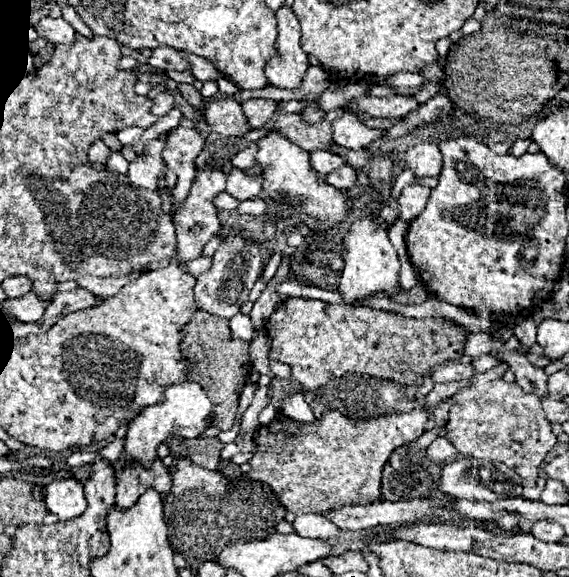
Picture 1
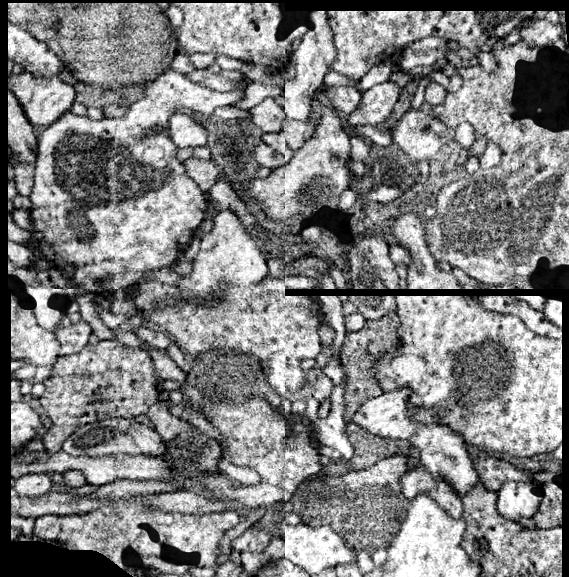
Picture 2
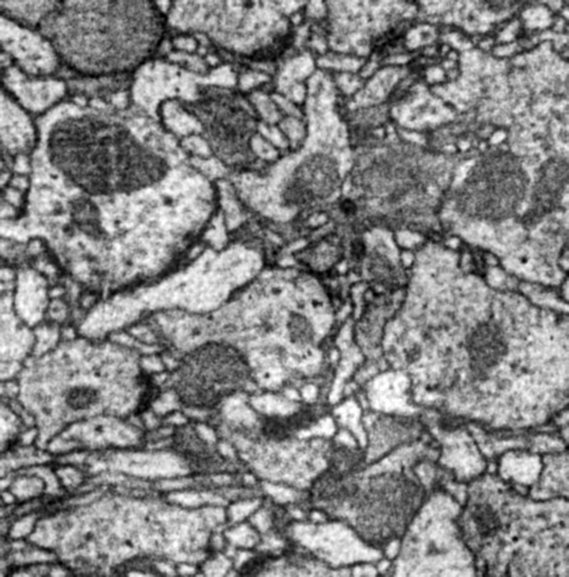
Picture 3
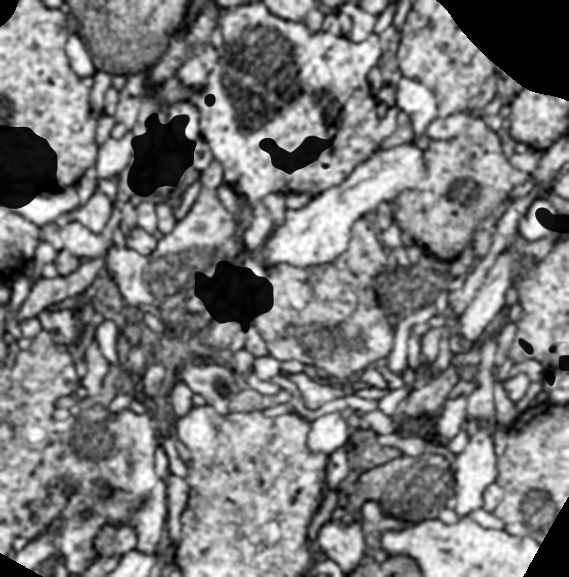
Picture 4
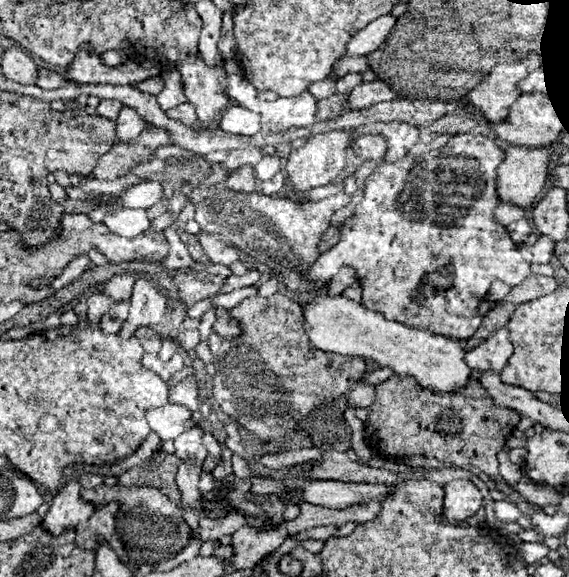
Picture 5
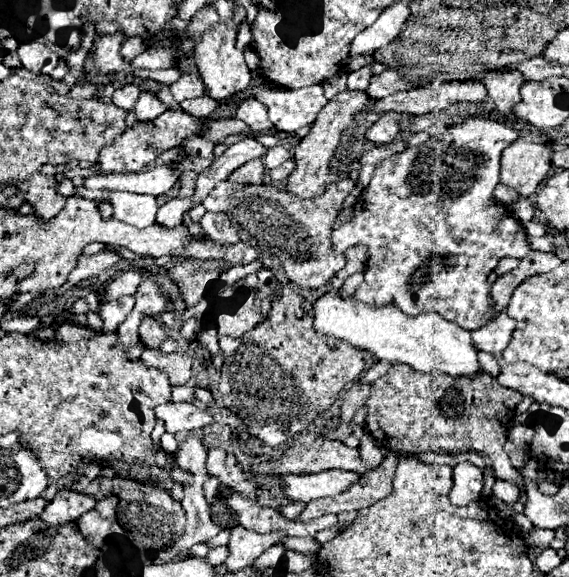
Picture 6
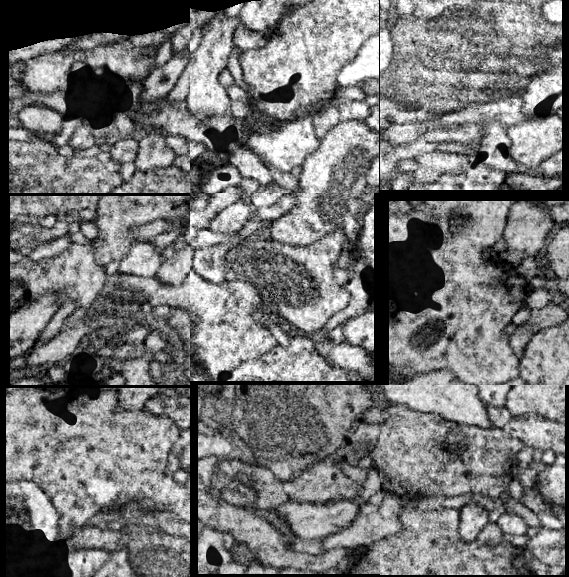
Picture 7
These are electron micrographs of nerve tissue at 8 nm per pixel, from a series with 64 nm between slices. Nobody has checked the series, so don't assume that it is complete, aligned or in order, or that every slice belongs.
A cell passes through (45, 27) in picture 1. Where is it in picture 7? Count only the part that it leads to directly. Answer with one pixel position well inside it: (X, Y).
(43, 120)

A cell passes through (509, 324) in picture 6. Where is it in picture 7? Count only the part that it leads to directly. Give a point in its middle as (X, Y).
(492, 388)

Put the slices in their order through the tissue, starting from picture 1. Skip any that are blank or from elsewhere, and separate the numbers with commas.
1, 2, 3, 4, 5, 6, 7

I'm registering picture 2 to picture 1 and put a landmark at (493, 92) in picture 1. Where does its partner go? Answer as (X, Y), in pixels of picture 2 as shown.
(121, 57)

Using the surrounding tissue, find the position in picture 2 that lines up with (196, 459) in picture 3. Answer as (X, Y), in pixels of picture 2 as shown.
(212, 467)

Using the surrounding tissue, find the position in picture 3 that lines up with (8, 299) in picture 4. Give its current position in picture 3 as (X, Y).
(416, 45)

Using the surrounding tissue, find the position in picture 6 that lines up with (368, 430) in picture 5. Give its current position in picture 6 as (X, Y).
(373, 419)

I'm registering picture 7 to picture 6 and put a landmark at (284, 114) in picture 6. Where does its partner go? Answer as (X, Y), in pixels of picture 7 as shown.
(276, 151)

